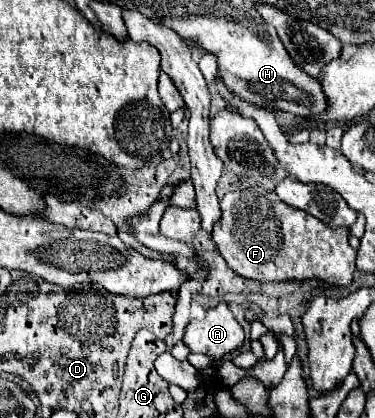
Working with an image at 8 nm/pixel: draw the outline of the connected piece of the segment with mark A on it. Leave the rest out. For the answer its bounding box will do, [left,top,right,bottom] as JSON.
[183,303,245,359]

